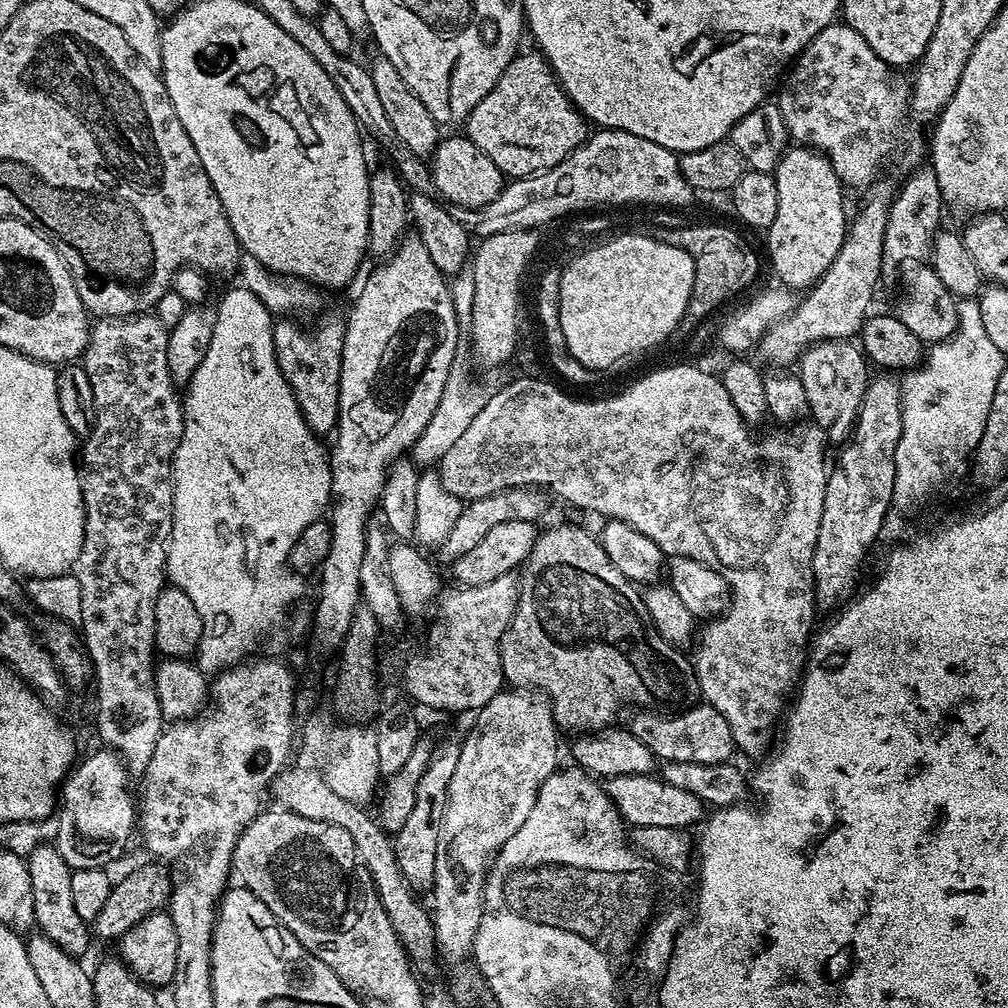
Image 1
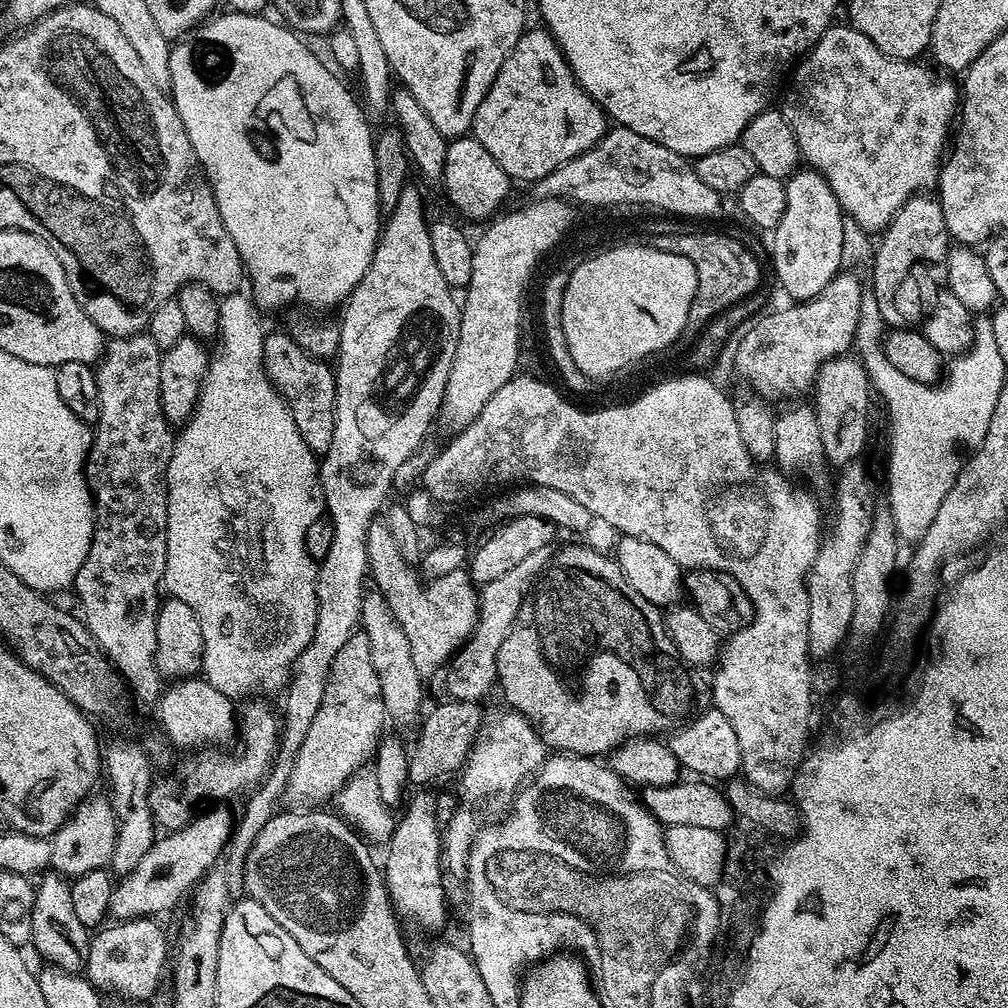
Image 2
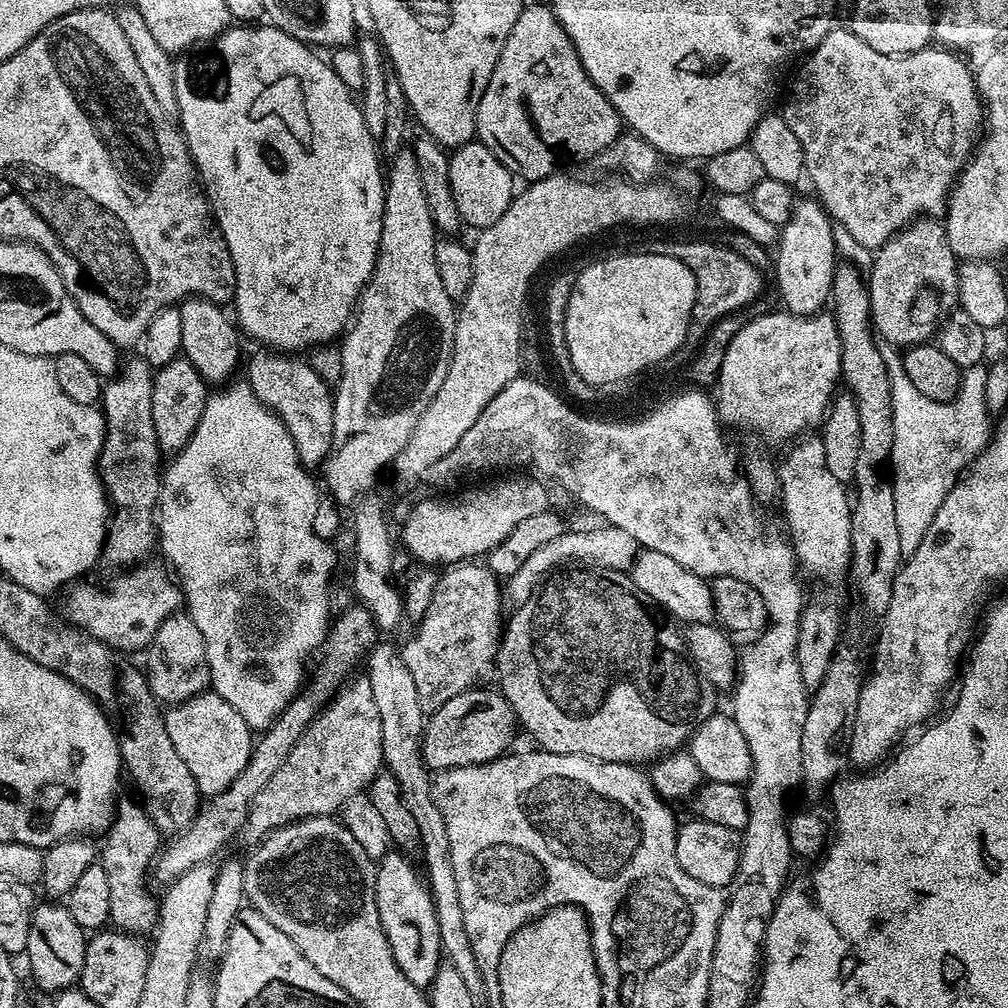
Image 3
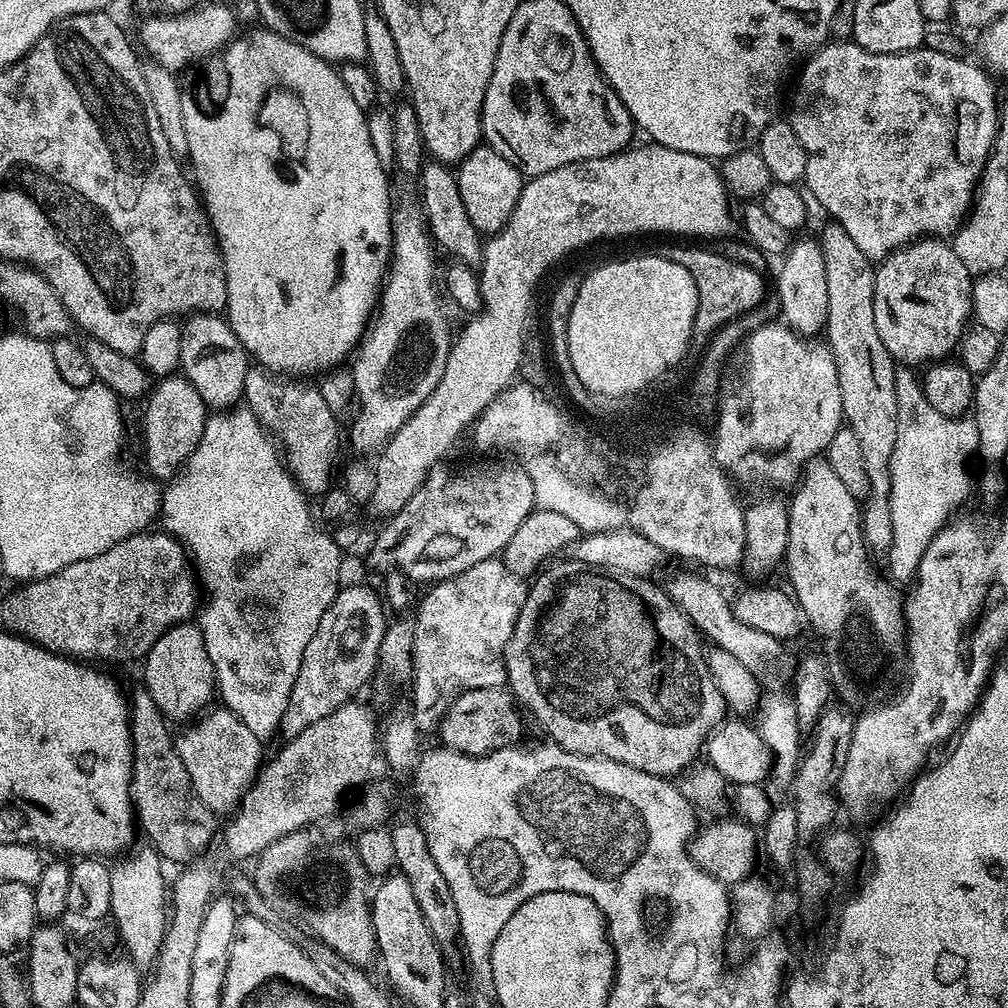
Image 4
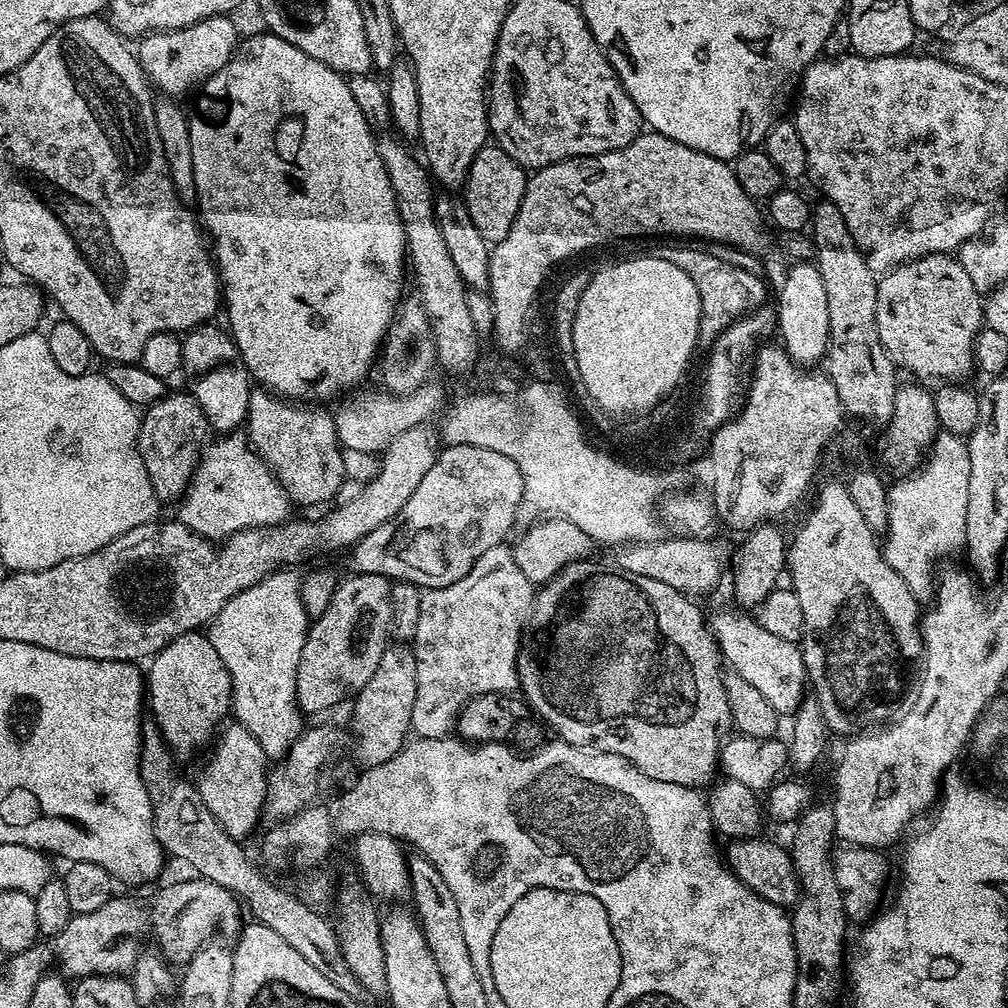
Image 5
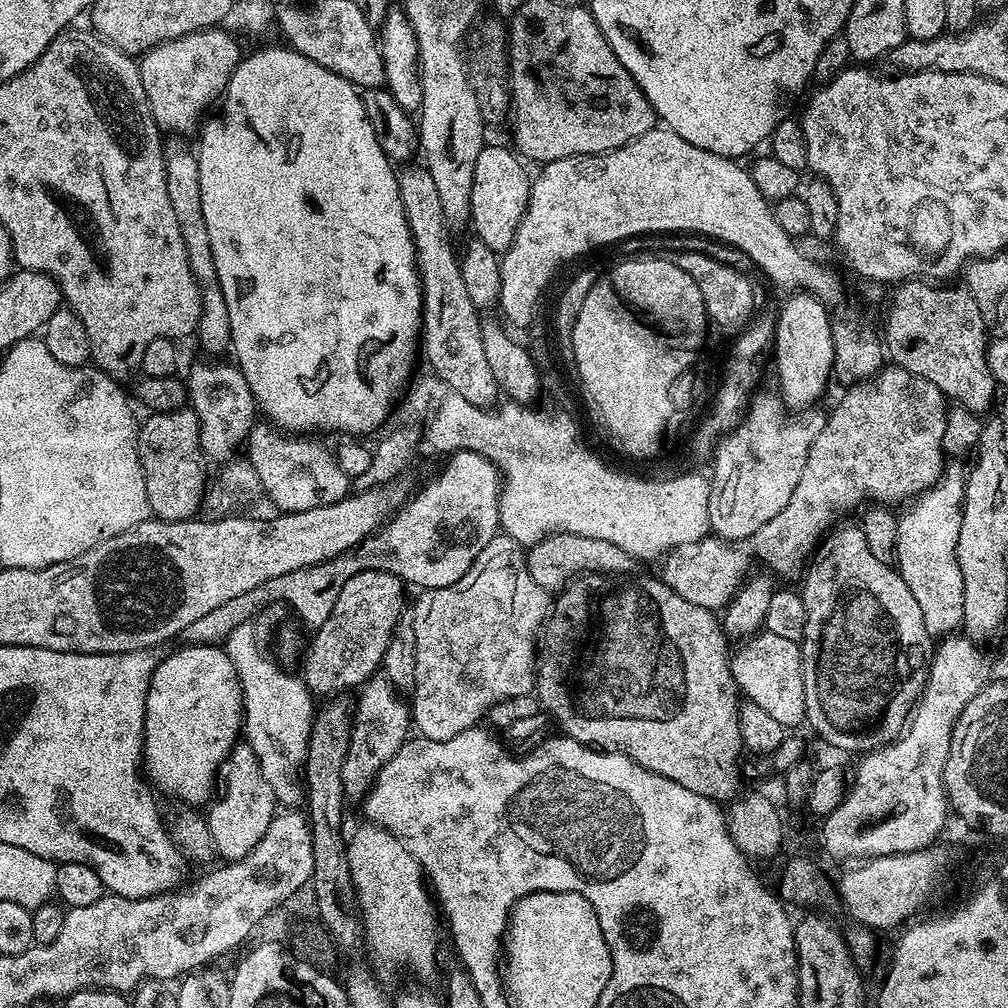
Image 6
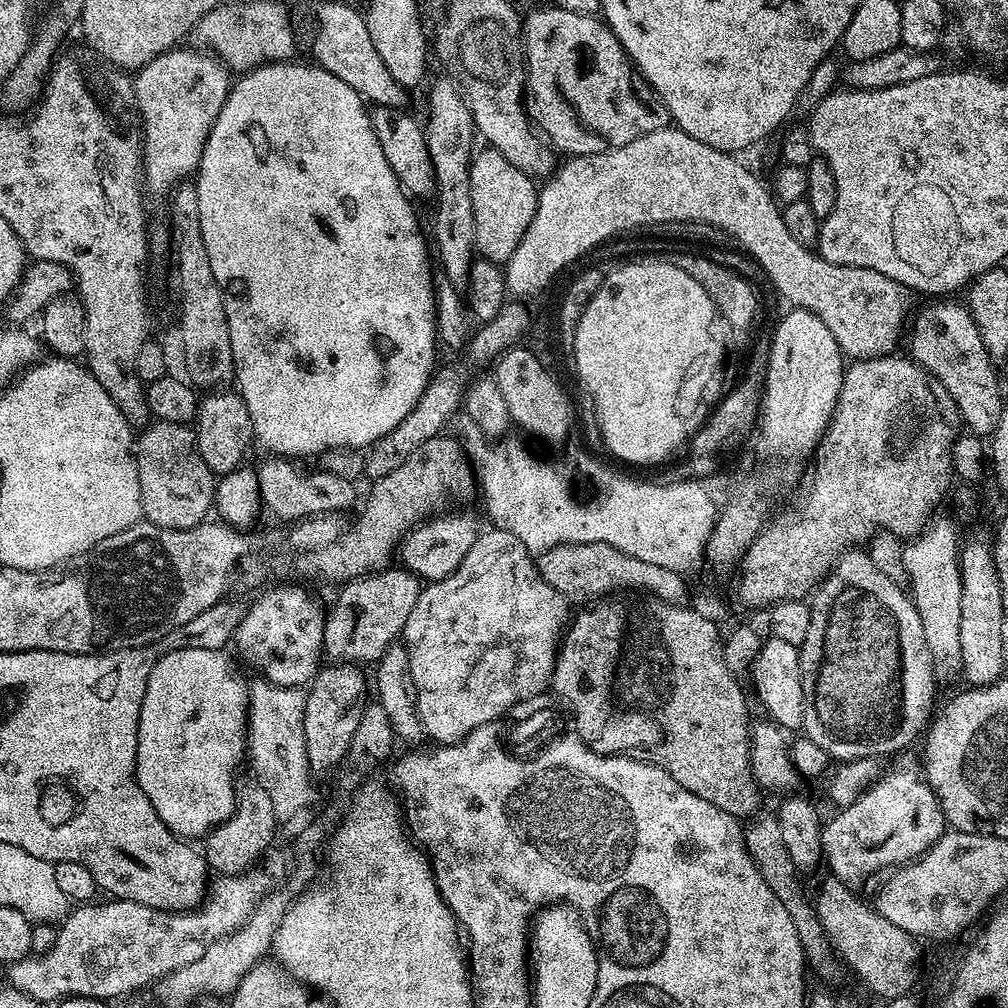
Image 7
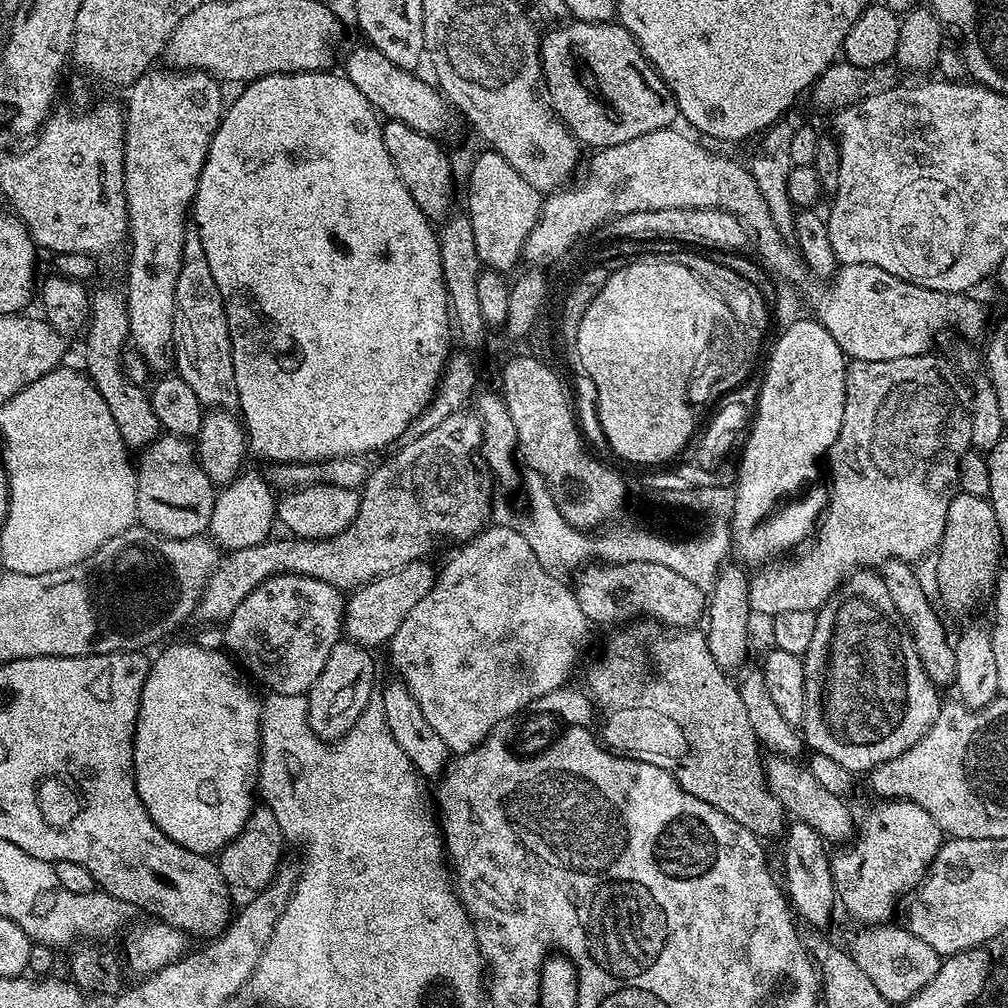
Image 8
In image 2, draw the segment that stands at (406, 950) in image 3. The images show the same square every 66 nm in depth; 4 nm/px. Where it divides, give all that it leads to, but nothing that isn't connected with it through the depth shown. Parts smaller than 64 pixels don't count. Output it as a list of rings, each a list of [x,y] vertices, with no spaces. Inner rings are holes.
[[[424,788],[409,799],[404,816],[397,821],[394,834],[385,850],[382,875],[388,888],[388,898],[401,921],[436,932],[448,920],[448,900],[444,897],[446,874],[442,869],[442,836],[436,820],[438,804],[431,789]]]

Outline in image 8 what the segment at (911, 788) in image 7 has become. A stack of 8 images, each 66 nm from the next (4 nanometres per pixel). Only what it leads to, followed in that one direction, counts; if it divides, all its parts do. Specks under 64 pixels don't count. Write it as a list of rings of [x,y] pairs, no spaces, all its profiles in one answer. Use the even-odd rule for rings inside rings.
[[[888,798],[888,799],[885,799],[883,802],[880,802],[877,804],[880,804],[880,805],[878,805],[877,808],[870,809],[869,812],[865,814],[864,821],[862,821],[861,824],[859,821],[858,827],[855,829],[854,835],[851,837],[851,840],[853,839],[852,844],[845,843],[843,846],[840,846],[840,847],[845,846],[845,848],[840,848],[837,850],[837,852],[835,849],[835,851],[833,851],[830,856],[830,859],[832,861],[832,881],[834,882],[834,886],[836,887],[836,898],[837,898],[839,907],[841,909],[845,908],[845,910],[848,911],[849,914],[852,915],[854,919],[860,920],[860,921],[856,921],[856,922],[859,922],[861,925],[864,925],[864,926],[867,926],[870,924],[882,924],[882,923],[891,921],[893,919],[892,911],[895,910],[896,903],[898,903],[900,899],[901,899],[900,900],[900,903],[901,903],[901,901],[903,901],[905,899],[905,897],[907,897],[909,895],[909,893],[911,893],[913,891],[913,889],[915,889],[916,885],[919,884],[920,881],[924,879],[924,873],[927,872],[929,866],[932,865],[932,859],[938,854],[938,850],[940,849],[940,845],[942,843],[942,833],[941,833],[940,828],[934,822],[934,818],[930,818],[930,814],[926,810],[922,810],[922,806],[918,806],[917,804],[915,804],[914,802],[912,802],[910,800],[901,799],[901,798]]]

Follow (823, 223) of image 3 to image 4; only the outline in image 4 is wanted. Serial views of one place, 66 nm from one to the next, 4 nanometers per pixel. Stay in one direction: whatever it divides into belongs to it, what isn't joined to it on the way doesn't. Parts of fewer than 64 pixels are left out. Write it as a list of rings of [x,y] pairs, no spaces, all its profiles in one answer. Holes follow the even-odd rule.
[[[797,239],[783,255],[782,263],[774,292],[780,296],[783,323],[805,338],[819,337],[826,322],[826,266],[819,243],[815,239]]]

